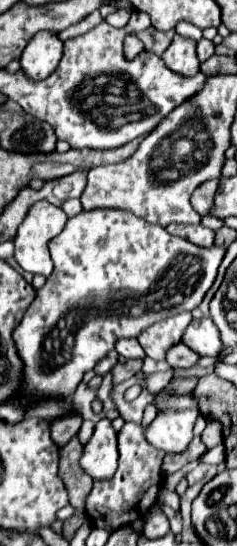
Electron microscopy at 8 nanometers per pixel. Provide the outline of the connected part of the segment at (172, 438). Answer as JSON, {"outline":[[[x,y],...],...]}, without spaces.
{"outline":[[[161,410],[147,426],[145,438],[159,450],[183,452],[193,438],[193,426],[201,416],[199,410]]]}

